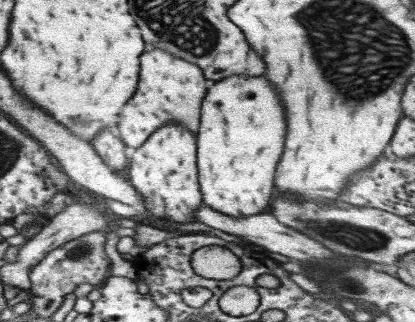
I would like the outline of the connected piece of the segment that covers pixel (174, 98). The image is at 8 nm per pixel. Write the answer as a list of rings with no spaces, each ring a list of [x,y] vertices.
[[[158,48],[144,52],[140,54],[136,92],[126,102],[124,110],[120,110],[114,131],[100,130],[95,134],[93,150],[111,171],[120,174],[128,165],[130,151],[142,146],[146,138],[160,126],[176,124],[195,136],[199,131],[200,105],[205,96],[206,79],[197,66],[174,58]]]

